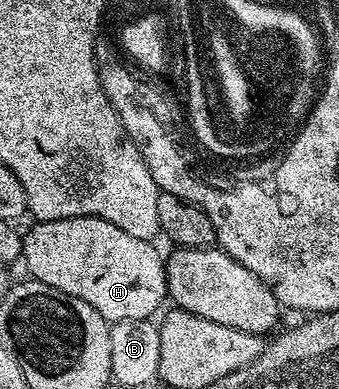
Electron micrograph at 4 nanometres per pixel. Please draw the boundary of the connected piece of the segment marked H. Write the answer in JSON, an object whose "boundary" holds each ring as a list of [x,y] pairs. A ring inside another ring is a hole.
{"boundary":[[[65,218],[64,220],[48,220],[47,222],[35,221],[33,225],[34,227],[30,231],[25,231],[21,257],[21,261],[26,262],[27,268],[30,269],[29,277],[33,281],[48,284],[68,296],[76,296],[80,300],[84,300],[84,304],[92,304],[92,308],[96,308],[96,312],[100,312],[100,316],[104,316],[109,323],[119,322],[120,320],[140,320],[141,318],[153,319],[154,313],[161,308],[162,301],[164,303],[167,301],[166,264],[163,255],[158,255],[157,245],[154,242],[136,240],[136,236],[128,236],[128,232],[123,232],[120,228],[116,228],[116,224],[112,224],[103,218]]]}

